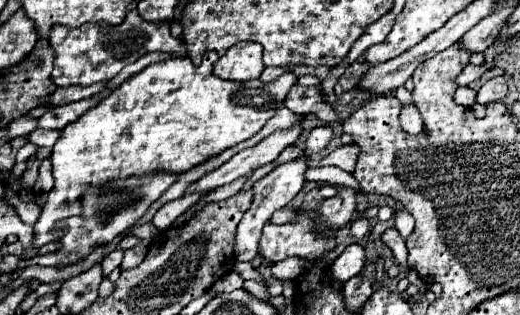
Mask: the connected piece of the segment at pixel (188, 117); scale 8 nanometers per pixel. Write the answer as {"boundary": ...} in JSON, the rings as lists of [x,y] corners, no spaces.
{"boundary":[[[215,52],[203,56],[201,66],[195,66],[189,58],[173,58],[159,64],[147,66],[143,72],[125,80],[109,98],[105,98],[99,106],[85,112],[77,122],[63,128],[61,138],[53,146],[51,164],[55,186],[47,196],[47,204],[41,210],[39,220],[35,222],[35,242],[21,254],[21,260],[33,258],[41,246],[47,242],[59,240],[59,220],[67,220],[69,216],[79,216],[79,198],[87,194],[91,186],[103,186],[111,178],[129,178],[143,174],[181,174],[191,170],[193,166],[225,152],[227,148],[237,146],[243,140],[253,138],[269,118],[275,116],[297,82],[295,74],[283,74],[273,82],[249,80],[249,82],[227,82],[219,80],[213,74],[213,66],[219,60]]]}

